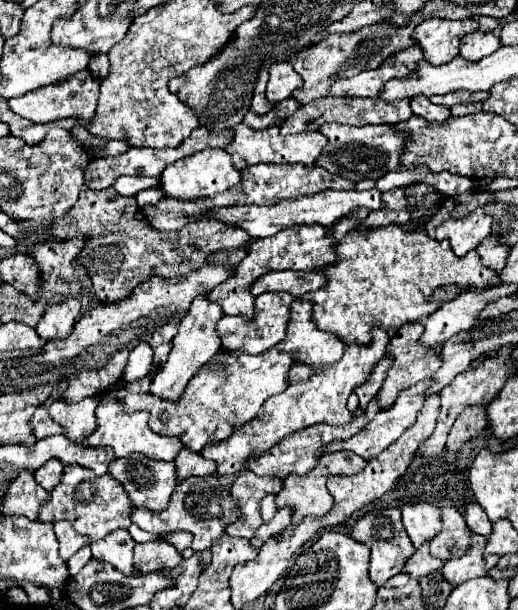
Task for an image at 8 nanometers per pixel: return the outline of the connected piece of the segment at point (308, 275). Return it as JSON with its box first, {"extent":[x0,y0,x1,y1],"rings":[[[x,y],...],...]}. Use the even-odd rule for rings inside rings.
{"extent":[250,271,326,299],"rings":[[[270,271],[258,277],[250,291],[252,295],[262,295],[266,291],[286,291],[296,299],[308,291],[316,291],[326,283],[326,277],[318,271]]]}

